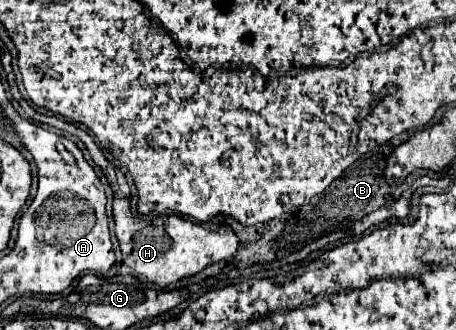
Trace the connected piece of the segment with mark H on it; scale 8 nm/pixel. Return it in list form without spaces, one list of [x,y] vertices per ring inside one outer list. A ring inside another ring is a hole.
[[[115,168],[115,182],[119,188],[119,196],[113,200],[113,220],[115,220],[115,236],[119,240],[123,262],[139,276],[147,278],[149,282],[165,288],[177,280],[183,280],[187,276],[195,276],[209,264],[215,264],[219,260],[227,260],[235,254],[239,242],[235,232],[229,226],[223,226],[219,230],[207,230],[199,224],[193,224],[181,216],[169,216],[167,234],[159,232],[159,228],[145,228],[141,226],[139,218],[133,216],[129,210],[129,184],[125,180],[125,174],[121,174],[119,168]]]

